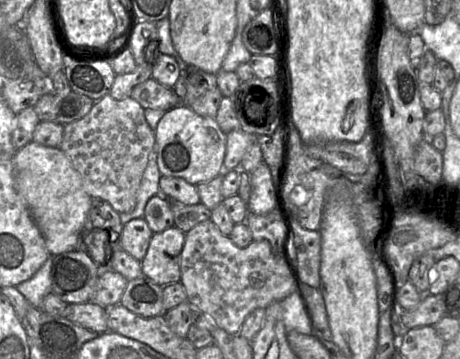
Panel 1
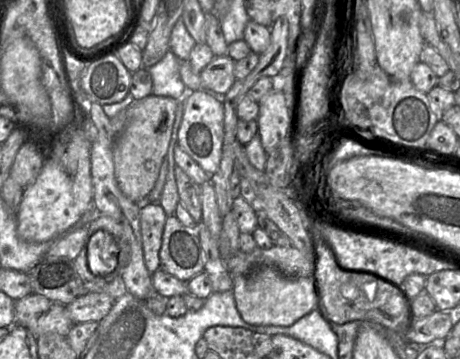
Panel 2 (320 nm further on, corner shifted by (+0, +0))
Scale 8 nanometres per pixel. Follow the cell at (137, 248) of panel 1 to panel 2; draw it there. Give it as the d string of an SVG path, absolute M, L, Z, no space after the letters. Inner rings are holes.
M146 199L145 201L139 201L138 203L142 205L140 211L140 229L142 235L144 262L149 273L153 274L155 271L160 269L159 251L165 221L168 215L159 202L150 202L148 199Z

